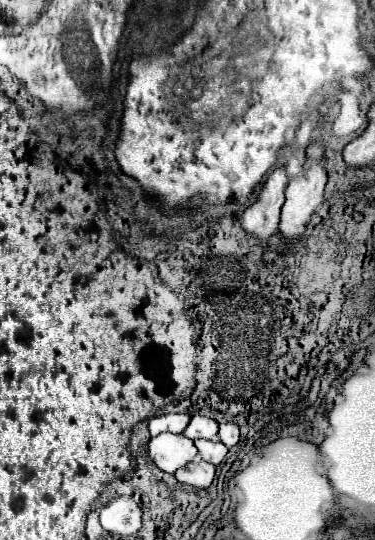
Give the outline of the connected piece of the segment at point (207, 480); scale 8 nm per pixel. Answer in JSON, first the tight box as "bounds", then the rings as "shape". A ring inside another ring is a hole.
{"bounds":[175,458,215,488],"shape":[[[197,458],[197,460],[185,464],[183,468],[179,468],[175,472],[175,478],[181,484],[189,484],[195,488],[209,488],[213,478],[215,478],[215,466]]]}

